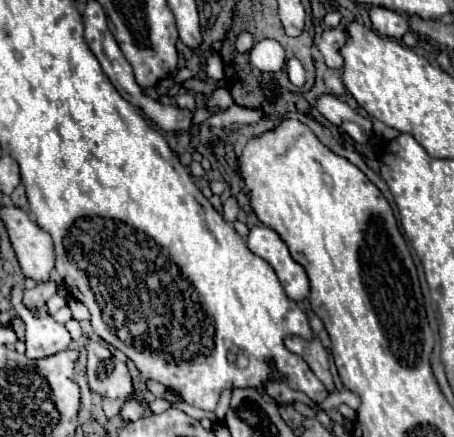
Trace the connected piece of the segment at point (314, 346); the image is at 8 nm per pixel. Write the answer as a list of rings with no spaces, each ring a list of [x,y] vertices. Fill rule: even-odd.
[[[291,336],[285,340],[285,346],[303,356],[303,360],[309,364],[309,368],[317,374],[317,378],[329,388],[333,390],[333,380],[331,380],[331,374],[329,374],[329,362],[327,362],[327,352],[325,348],[321,346],[321,340],[319,338],[311,338],[311,340],[305,340],[301,336]]]

